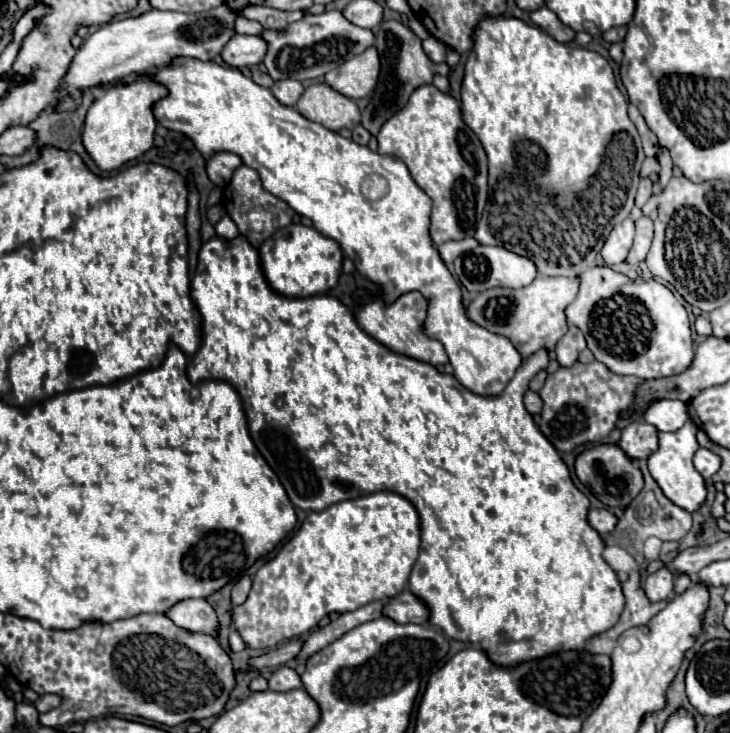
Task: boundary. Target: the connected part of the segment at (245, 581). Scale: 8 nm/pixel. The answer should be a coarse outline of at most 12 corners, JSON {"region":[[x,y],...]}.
{"region":[[242,576],[232,588],[232,602],[242,604],[248,598],[252,578]]}

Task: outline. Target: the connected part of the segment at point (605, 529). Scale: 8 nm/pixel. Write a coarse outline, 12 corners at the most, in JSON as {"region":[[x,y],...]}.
{"region":[[590,510],[588,522],[600,532],[608,534],[616,528],[618,518],[606,510]]}

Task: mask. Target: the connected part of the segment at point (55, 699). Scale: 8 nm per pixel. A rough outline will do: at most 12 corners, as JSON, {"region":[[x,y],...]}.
{"region":[[42,694],[34,702],[38,712],[60,706],[62,696]]}

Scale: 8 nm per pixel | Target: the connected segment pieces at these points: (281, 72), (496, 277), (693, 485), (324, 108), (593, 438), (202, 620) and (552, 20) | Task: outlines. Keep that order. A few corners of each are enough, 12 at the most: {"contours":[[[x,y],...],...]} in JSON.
{"contours":[[[338,10],[262,30],[272,80],[320,78],[374,44]],[[478,246],[486,288],[522,288],[538,278],[530,258]],[[698,428],[660,432],[648,470],[664,496],[690,514],[706,502],[694,470]],[[312,84],[296,110],[328,130],[360,124],[356,102]],[[602,362],[548,374],[540,430],[560,452],[634,408],[634,378]],[[204,598],[182,600],[166,616],[184,630],[216,636],[216,612]],[[548,8],[532,12],[530,18],[554,40],[570,44],[576,32],[556,18]]]}

